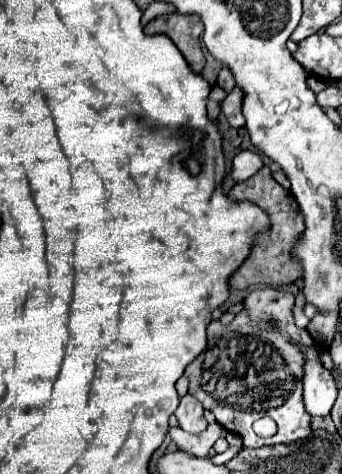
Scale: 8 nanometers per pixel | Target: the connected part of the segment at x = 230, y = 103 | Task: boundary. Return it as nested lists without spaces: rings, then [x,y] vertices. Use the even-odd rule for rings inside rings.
[[[238,87],[232,89],[228,93],[228,97],[222,101],[222,111],[224,111],[224,115],[232,127],[244,127],[244,115],[240,111],[242,101],[244,101],[244,95],[240,95]]]

